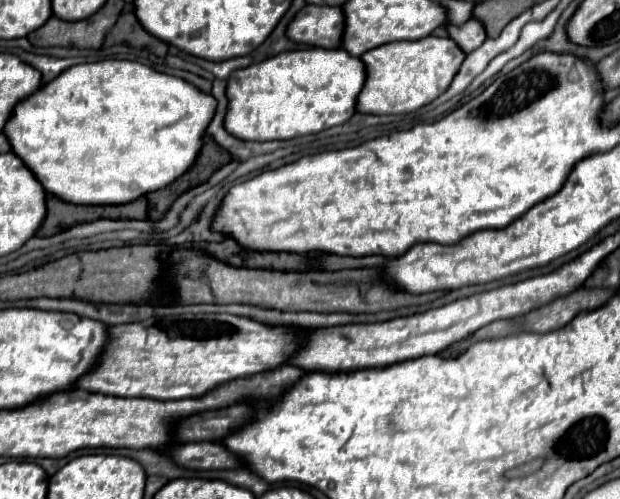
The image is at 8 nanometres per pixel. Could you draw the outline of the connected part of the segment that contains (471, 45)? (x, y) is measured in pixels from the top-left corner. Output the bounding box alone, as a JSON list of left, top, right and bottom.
[449,20,487,54]

